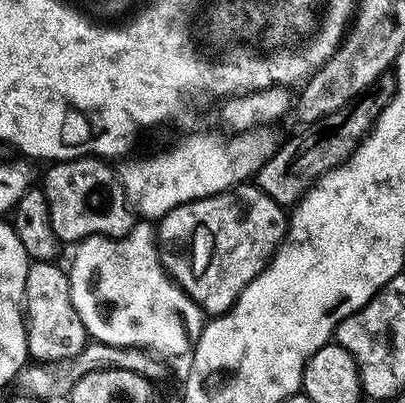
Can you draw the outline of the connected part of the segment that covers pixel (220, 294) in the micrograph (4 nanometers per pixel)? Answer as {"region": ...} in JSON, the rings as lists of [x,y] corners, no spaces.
{"region":[[[237,186],[227,192],[219,192],[217,196],[207,196],[201,200],[192,200],[188,204],[179,204],[161,216],[156,229],[156,242],[159,245],[161,261],[168,275],[180,285],[209,317],[229,312],[232,304],[258,278],[258,274],[275,254],[284,240],[290,223],[285,209],[274,198],[270,198],[258,186]]]}

